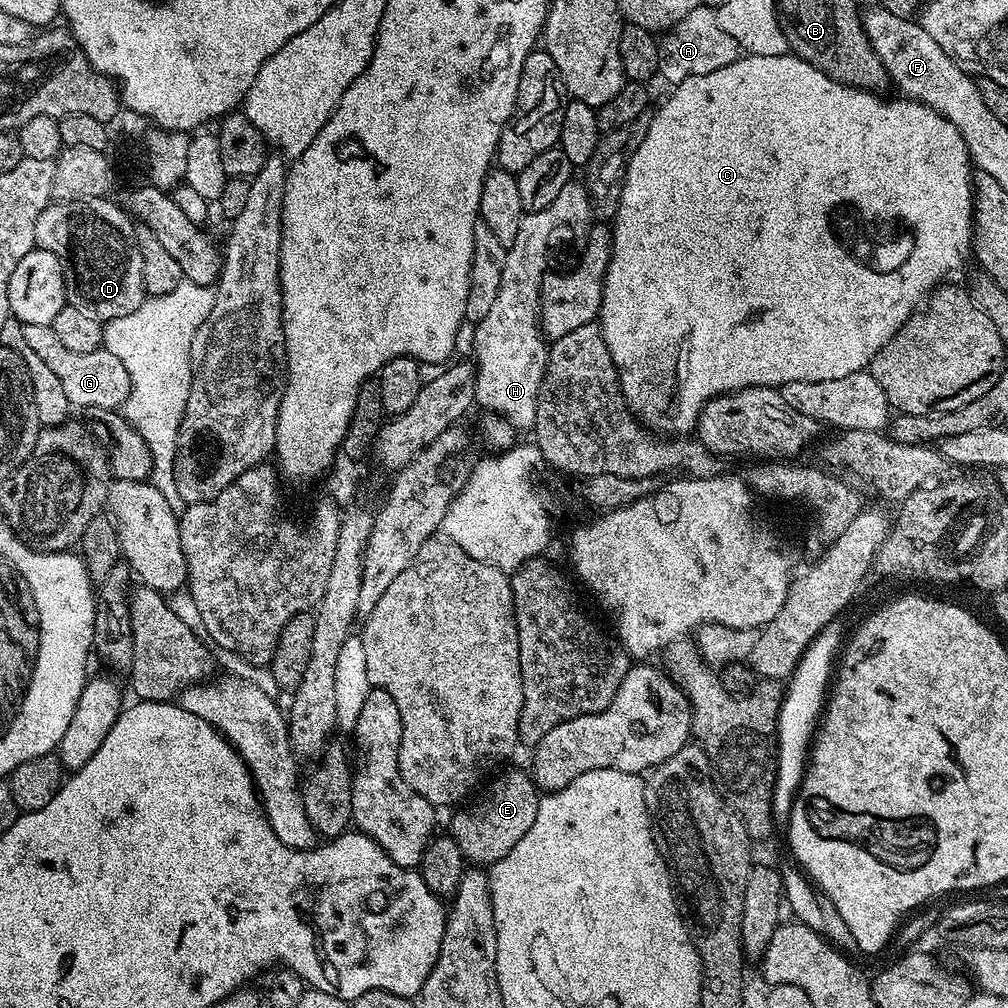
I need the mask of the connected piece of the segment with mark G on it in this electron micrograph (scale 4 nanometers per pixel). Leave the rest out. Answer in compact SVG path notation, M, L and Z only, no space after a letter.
M26 324L24 333L27 344L38 354L38 358L42 358L42 362L46 362L46 367L60 379L69 405L73 409L123 409L132 387L130 386L130 374L126 374L126 366L122 366L122 361L115 354L110 354L102 346L98 350L90 350L90 354L77 354L75 350L68 349L58 339L58 334L54 334L50 324L42 326Z

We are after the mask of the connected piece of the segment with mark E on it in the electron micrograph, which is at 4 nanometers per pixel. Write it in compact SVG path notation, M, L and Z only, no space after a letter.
M510 768L502 771L488 786L488 793L477 804L464 808L452 816L452 828L450 835L458 842L465 861L472 866L491 866L498 863L518 842L522 842L522 834L534 826L534 818L538 818L538 806L540 805L541 793L531 775L524 769Z

